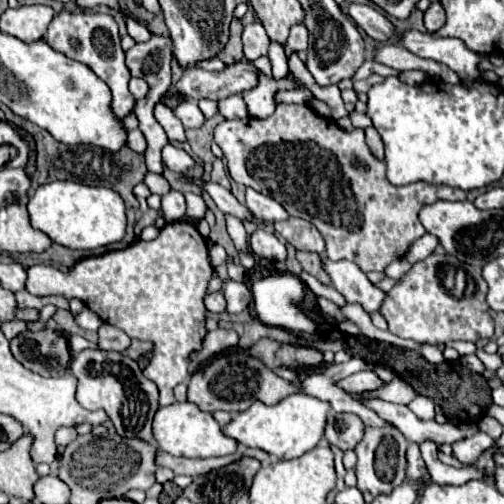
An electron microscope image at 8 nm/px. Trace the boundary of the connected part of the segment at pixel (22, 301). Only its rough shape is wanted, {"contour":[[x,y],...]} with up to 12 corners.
{"contour":[[26,289],[16,293],[18,307],[40,309],[40,297]]}

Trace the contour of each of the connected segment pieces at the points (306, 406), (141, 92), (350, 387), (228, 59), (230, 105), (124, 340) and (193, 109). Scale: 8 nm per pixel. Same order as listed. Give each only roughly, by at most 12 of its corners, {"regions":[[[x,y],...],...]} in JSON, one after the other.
{"regions":[[[252,403],[222,433],[278,459],[316,447],[330,405]],[[140,77],[130,79],[130,91],[136,99],[148,93],[148,83]],[[360,371],[338,381],[348,393],[378,391],[388,381],[374,371]],[[240,19],[232,21],[230,41],[220,59],[234,65],[244,59]],[[242,95],[218,101],[226,119],[246,119],[248,107]],[[104,323],[98,329],[98,347],[124,353],[130,337]],[[182,101],[174,115],[184,129],[200,129],[206,121],[194,101]]]}

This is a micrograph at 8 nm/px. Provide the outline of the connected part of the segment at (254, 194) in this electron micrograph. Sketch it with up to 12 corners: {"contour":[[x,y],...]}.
{"contour":[[250,187],[246,207],[264,223],[288,219],[272,197]]}

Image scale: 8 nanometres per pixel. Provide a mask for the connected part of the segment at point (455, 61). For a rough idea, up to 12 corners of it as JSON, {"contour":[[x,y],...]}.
{"contour":[[408,31],[402,45],[448,65],[462,81],[480,79],[486,59],[454,37]]}

